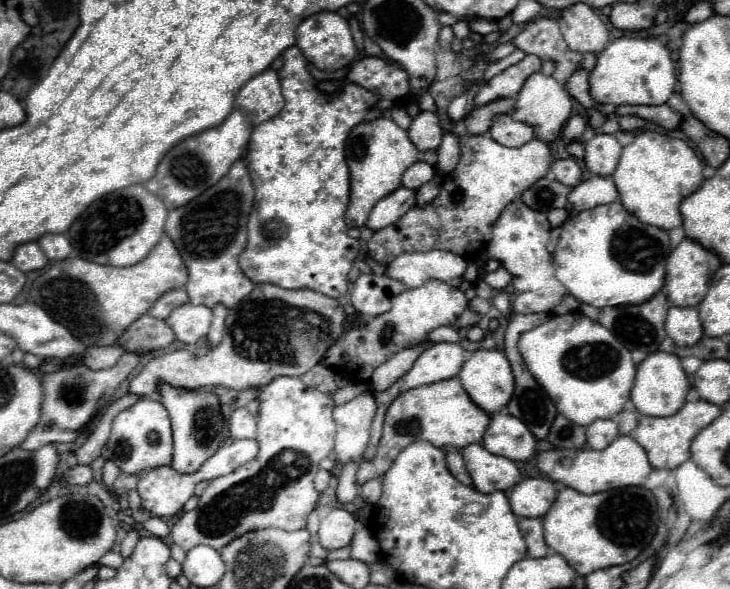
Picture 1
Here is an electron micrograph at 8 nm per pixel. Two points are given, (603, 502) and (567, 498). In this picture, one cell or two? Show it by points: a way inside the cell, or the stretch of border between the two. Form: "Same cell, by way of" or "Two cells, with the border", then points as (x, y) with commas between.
Same cell, by way of (584, 500)

